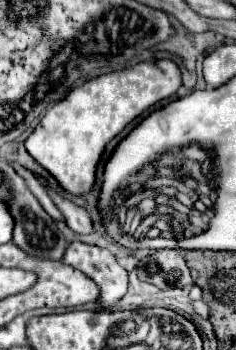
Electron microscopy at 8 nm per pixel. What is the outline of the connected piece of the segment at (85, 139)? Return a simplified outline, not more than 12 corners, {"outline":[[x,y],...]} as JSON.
{"outline":[[148,59],[74,87],[26,149],[66,191],[94,185],[106,143],[172,97]]}

